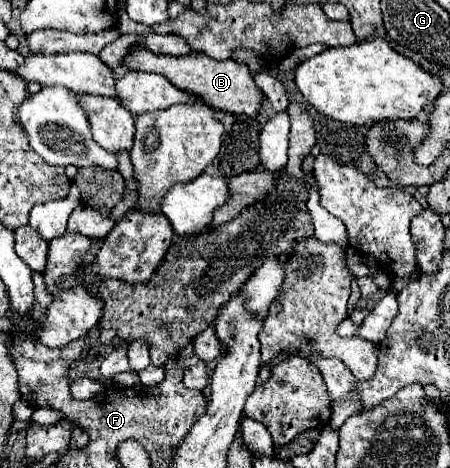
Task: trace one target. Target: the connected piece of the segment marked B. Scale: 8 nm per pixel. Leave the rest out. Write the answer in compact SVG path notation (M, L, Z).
M141 45L141 47L131 47L129 49L129 53L123 57L123 65L127 69L131 69L131 71L153 71L153 73L165 75L175 87L203 99L213 109L255 117L255 113L261 107L263 93L253 83L251 73L247 71L245 65L239 65L239 63L235 63L231 59L217 61L213 57L199 55L199 53L191 53L191 55L185 55L185 57L155 55L153 51L143 49L143 45Z

